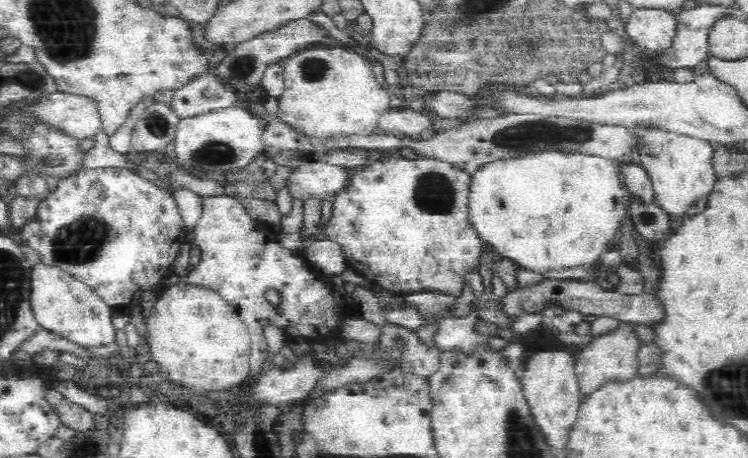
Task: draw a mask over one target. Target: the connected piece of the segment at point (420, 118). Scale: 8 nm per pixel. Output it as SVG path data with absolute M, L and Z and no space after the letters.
M413 108L402 111L388 110L379 116L376 130L380 133L396 131L411 138L418 137L422 130L432 125L430 118L422 112L421 110L415 111Z

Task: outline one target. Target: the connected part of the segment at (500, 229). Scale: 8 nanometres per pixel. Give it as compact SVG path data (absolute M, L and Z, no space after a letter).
M538 152L526 154L516 160L501 160L486 164L471 176L469 188L469 212L471 223L478 231L480 238L498 252L502 257L518 264L518 267L530 270L572 269L574 267L593 266L598 263L598 258L604 254L608 242L615 237L622 224L626 221L626 198L624 183L618 161L605 159L599 156L580 156L580 154L564 154L564 152Z

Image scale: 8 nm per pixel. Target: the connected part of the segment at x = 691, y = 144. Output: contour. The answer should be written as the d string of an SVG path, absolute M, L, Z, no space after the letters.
M634 124L628 131L634 138L634 150L638 152L636 156L640 156L636 164L646 170L653 182L657 196L655 203L674 216L676 222L685 218L685 211L690 205L701 196L712 192L718 177L713 167L717 145L708 139L670 132L650 124Z

